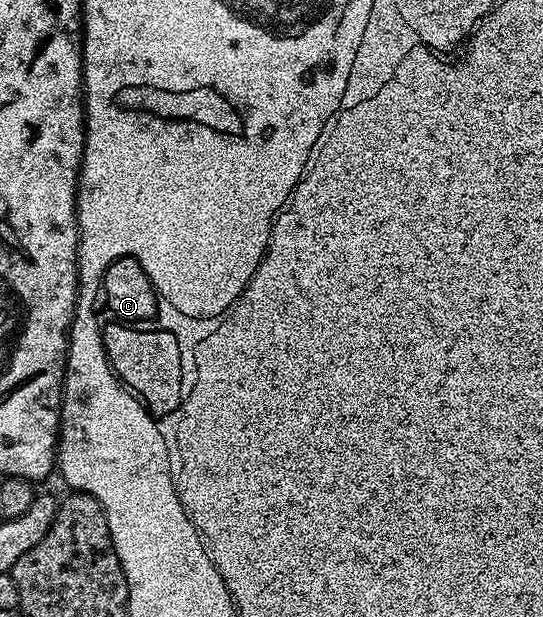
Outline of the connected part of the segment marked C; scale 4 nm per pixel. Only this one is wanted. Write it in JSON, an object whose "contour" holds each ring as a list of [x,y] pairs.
{"contour":[[[133,252],[118,253],[108,263],[101,283],[94,291],[94,299],[90,302],[90,314],[100,324],[100,345],[108,344],[108,327],[128,327],[128,331],[140,331],[140,335],[172,335],[172,343],[176,343],[176,367],[181,367],[186,349],[176,339],[176,323],[160,323],[160,295],[156,294],[148,271],[142,269],[142,261]]]}

